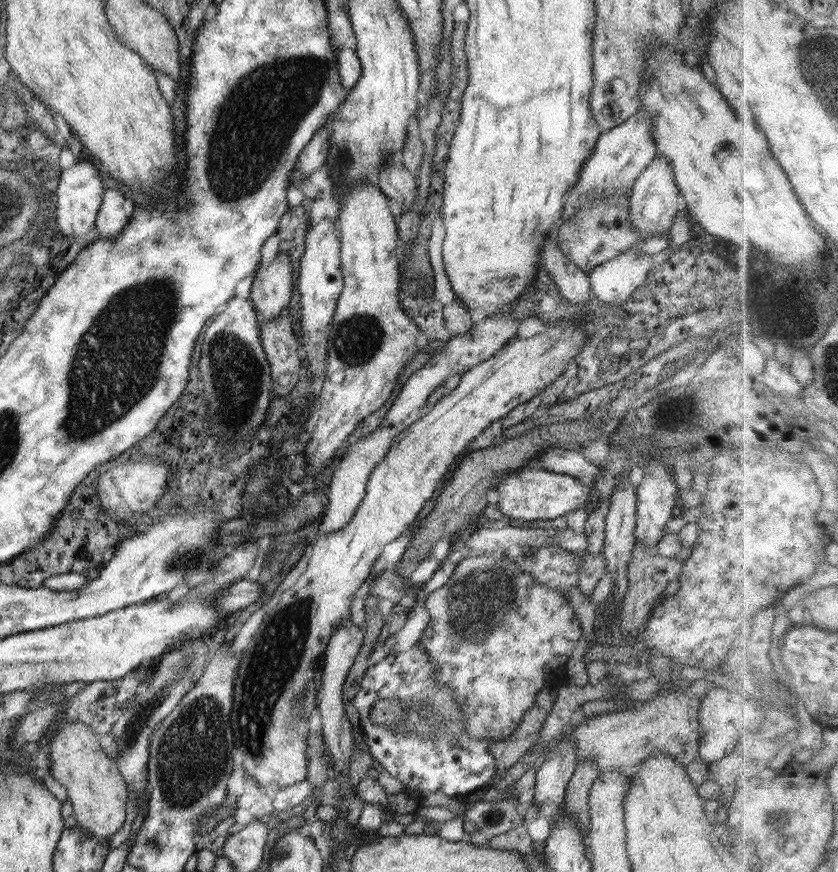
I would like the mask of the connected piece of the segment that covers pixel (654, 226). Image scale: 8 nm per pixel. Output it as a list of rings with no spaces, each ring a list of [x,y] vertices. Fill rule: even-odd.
[[[656,155],[651,164],[640,174],[640,177],[632,185],[628,196],[630,207],[630,223],[642,233],[642,235],[658,235],[669,232],[674,217],[678,213],[678,186],[675,184],[674,172],[671,163],[666,157]]]

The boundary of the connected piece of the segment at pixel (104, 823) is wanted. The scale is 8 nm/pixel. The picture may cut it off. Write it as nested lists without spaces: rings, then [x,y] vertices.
[[[80,722],[60,725],[56,733],[48,736],[51,762],[51,776],[54,776],[67,790],[72,802],[76,823],[90,832],[100,844],[110,845],[114,834],[126,822],[128,790],[118,764],[112,760],[99,743],[99,737],[88,726]]]

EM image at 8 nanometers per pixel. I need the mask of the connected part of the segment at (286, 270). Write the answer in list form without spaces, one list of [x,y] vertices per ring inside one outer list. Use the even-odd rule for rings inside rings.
[[[279,252],[267,267],[260,268],[258,266],[256,272],[253,274],[255,279],[249,300],[252,302],[254,310],[256,310],[258,324],[266,324],[266,322],[270,322],[270,320],[280,318],[282,310],[288,308],[291,303],[295,279],[293,278],[290,256],[284,254],[284,252]]]

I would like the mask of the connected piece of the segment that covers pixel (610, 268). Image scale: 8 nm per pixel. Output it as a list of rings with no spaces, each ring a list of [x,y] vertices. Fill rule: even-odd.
[[[632,250],[626,252],[593,268],[588,274],[591,294],[598,301],[618,308],[628,298],[632,298],[632,294],[646,280],[652,268],[652,255],[639,255]]]

